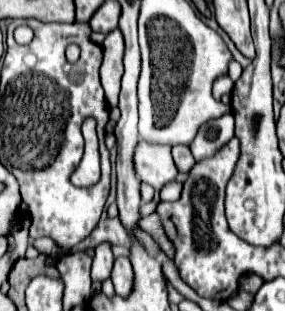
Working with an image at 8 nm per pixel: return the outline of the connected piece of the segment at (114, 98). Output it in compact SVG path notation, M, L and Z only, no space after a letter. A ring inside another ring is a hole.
M114 30L104 38L102 50L104 50L104 62L100 68L100 78L102 78L106 102L110 107L114 107L118 106L121 78L124 74L124 38L120 30Z

